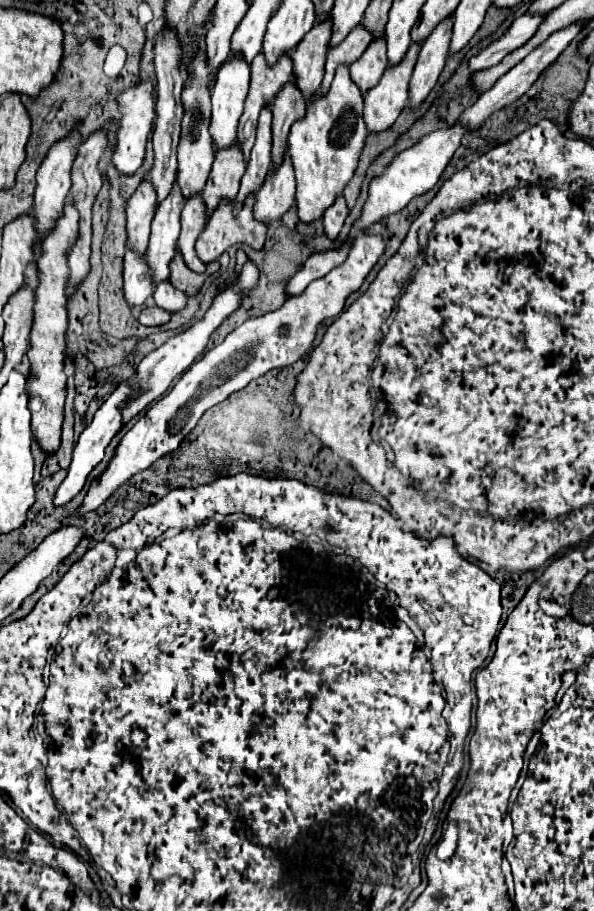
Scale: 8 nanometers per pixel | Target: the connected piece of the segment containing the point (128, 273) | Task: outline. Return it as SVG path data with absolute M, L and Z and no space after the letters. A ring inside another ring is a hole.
M126 248L124 256L124 296L130 306L144 304L148 296L152 296L156 284L150 284L150 270L146 268L146 254L134 256L130 248Z

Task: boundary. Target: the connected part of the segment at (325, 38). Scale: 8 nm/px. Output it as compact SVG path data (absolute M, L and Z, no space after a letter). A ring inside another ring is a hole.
M328 16L326 20L318 22L296 46L296 52L290 54L294 62L294 78L306 100L310 100L324 78L324 62L326 62L326 52L330 46L330 28L332 28L332 18Z

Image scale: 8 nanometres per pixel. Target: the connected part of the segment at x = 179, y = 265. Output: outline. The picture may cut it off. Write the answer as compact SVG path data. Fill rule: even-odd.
M176 252L174 260L170 262L170 282L172 282L178 290L182 290L182 292L186 292L186 294L196 294L196 292L202 288L204 280L206 280L210 274L214 274L218 268L220 268L218 262L210 262L210 264L206 264L206 272L204 272L204 274L190 272L190 268L186 268L186 262L182 260L182 256L178 256L178 252Z

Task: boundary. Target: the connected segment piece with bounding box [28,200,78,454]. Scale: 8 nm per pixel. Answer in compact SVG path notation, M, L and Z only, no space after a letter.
M70 200L64 204L62 216L56 220L54 228L42 240L42 254L36 260L38 266L38 288L34 304L34 324L30 332L30 372L28 372L28 408L32 412L32 434L40 442L46 454L52 454L60 446L60 426L64 416L66 400L66 328L68 328L68 294L66 280L70 278L70 268L66 264L66 252L70 244L78 238L78 210Z

